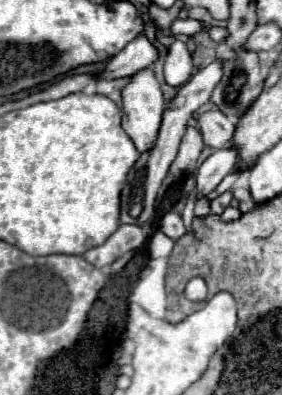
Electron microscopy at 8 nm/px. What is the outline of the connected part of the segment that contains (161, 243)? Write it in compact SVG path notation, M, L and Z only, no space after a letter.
M154 232L154 236L146 244L146 252L150 258L166 258L174 248L174 240L168 238L164 232Z

